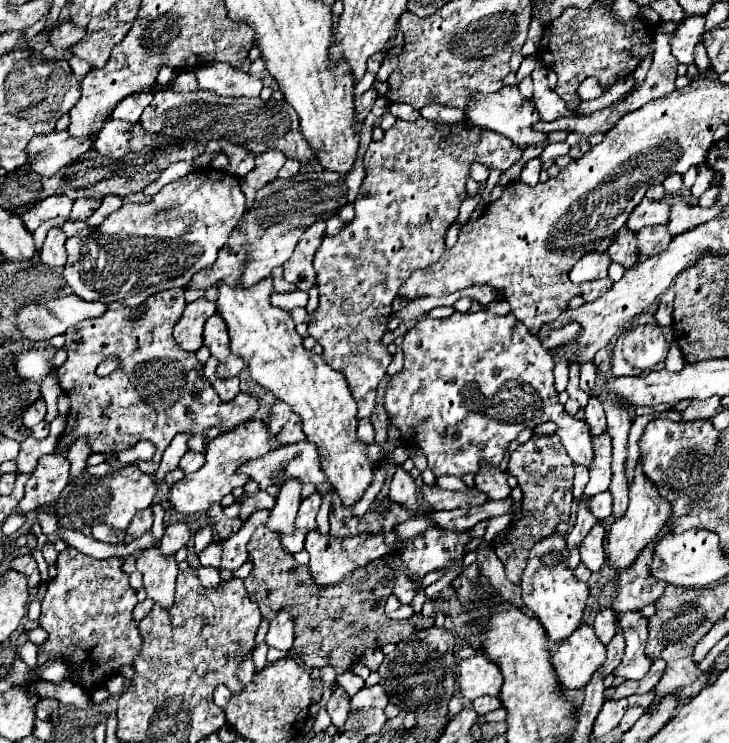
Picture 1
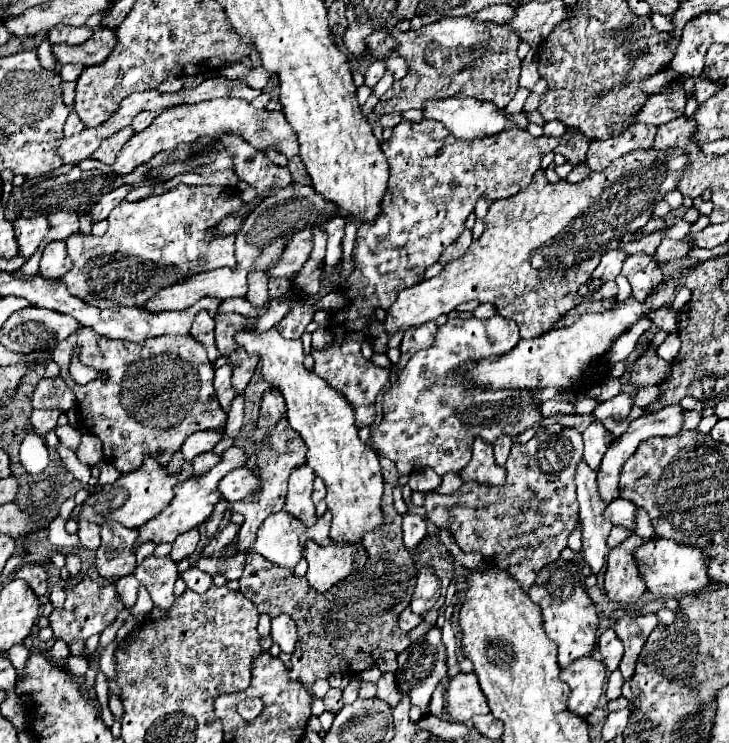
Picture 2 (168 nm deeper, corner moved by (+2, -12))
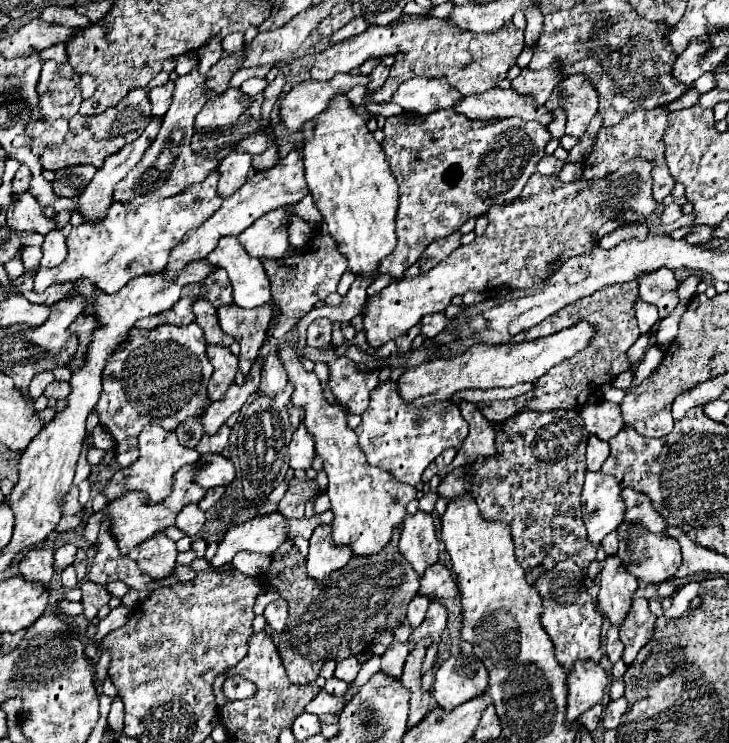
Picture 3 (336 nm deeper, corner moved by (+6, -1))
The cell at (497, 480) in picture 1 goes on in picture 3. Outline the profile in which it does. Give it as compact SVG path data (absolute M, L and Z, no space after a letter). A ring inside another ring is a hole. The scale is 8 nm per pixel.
M461 401L459 405L463 419L469 423L469 435L463 441L461 449L457 451L457 457L453 459L453 463L443 471L451 471L455 465L467 465L473 463L477 457L495 457L497 449L495 449L495 429L493 425L481 415L481 411L477 409L477 405Z

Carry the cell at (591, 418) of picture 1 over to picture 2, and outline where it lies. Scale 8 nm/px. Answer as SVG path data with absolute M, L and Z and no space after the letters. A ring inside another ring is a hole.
M595 420L585 432L583 432L583 442L585 442L585 454L583 460L593 468L599 470L603 454L607 452L607 430L603 428L603 424L599 420Z

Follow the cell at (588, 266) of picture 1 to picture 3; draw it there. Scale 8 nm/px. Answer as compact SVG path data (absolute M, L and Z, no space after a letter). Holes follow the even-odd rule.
M643 223L625 225L625 227L617 227L615 231L607 233L607 235L599 241L599 245L601 245L601 247L613 247L613 245L617 245L617 243L621 243L621 241L631 241L631 239L643 241L647 235L649 235L649 229L647 229Z

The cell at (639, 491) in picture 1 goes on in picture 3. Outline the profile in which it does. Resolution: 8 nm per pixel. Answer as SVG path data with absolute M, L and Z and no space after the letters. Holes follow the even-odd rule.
M607 555L599 579L599 611L607 615L613 625L619 627L629 613L631 595L637 589L637 577L627 573L625 565L621 565L621 559L617 555Z

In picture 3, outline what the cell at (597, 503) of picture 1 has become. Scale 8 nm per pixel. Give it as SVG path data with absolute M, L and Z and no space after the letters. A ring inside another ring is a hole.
M623 489L623 501L625 501L625 517L623 517L625 521L643 525L651 533L663 535L663 529L667 527L667 523L651 507L651 501L645 493L639 493L639 491L633 491L633 489Z

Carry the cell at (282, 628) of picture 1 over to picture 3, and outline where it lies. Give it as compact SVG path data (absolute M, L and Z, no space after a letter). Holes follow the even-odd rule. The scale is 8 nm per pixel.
M277 599L277 601L269 603L263 615L267 619L267 625L273 631L283 631L285 621L287 621L287 601L285 599Z

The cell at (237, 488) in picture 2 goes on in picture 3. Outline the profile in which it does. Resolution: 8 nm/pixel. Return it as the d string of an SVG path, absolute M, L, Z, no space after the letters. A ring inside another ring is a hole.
M205 455L205 457L199 457L197 467L199 467L199 473L197 473L195 481L201 487L205 487L205 489L211 489L211 487L217 487L217 485L227 487L235 479L233 461L223 457L223 455Z

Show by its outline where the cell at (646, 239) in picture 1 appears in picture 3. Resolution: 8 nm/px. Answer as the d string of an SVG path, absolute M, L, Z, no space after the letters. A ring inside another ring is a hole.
M691 225L689 233L683 237L683 241L689 241L691 245L699 245L699 243L707 243L713 235L713 227L709 225Z

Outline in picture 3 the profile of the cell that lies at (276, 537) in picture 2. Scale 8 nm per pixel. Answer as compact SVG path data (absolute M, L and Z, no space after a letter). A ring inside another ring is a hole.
M279 511L255 517L247 523L235 525L219 541L219 549L211 561L213 567L231 563L237 551L273 553L281 543L287 541L287 519Z

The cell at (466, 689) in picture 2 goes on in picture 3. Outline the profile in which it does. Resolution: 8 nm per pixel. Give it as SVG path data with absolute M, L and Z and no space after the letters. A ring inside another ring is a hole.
M475 655L449 657L435 671L433 695L443 709L453 709L465 701L483 697L487 691L487 671Z

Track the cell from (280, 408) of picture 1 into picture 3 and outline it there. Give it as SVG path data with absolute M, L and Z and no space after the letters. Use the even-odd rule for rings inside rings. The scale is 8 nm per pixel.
M275 351L269 353L269 357L265 359L265 365L261 369L261 383L257 393L259 395L267 395L267 397L275 397L277 393L281 393L287 385L287 373L277 357Z

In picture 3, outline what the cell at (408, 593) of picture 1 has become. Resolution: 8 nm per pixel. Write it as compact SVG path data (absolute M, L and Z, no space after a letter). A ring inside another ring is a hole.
M441 563L429 565L429 569L421 577L419 595L429 599L445 599L445 597L457 597L459 589L455 583L453 573L449 573Z

